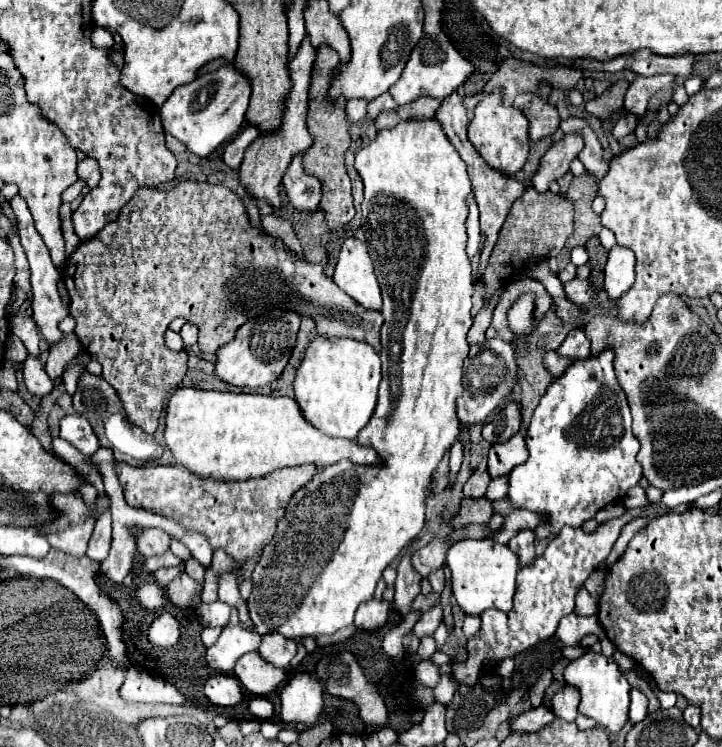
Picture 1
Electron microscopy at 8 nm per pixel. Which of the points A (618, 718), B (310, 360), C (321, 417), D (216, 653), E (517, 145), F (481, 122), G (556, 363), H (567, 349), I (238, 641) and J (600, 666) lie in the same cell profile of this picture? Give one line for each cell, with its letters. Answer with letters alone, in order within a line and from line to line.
A J
B C
D I
E F
G
H

